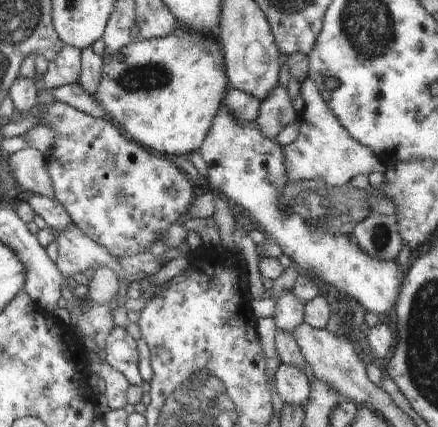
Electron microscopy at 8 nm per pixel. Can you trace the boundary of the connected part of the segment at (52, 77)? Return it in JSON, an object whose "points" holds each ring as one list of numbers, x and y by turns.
{"points":[[65,46,48,65,48,71,38,77,38,90,60,88,78,82,81,75,80,49]]}

